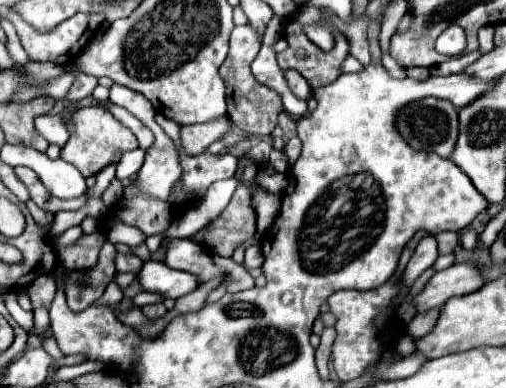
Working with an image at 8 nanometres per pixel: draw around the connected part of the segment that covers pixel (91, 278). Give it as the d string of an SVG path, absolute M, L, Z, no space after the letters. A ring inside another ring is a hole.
M105 242L99 260L93 268L89 270L67 270L63 264L55 268L55 276L65 276L67 280L61 280L61 288L67 296L67 304L73 312L81 312L89 308L107 288L107 284L115 276L115 246L111 242Z

